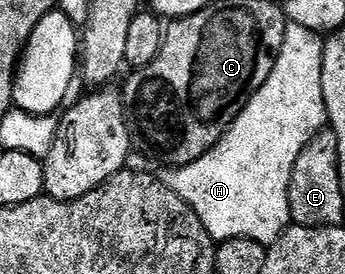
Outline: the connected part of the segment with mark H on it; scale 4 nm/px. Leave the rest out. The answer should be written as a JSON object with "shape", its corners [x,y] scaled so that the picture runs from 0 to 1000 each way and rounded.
{"shape":[[[838,88],[835,106],[829,109],[829,139],[817,153],[817,182],[806,197],[806,212],[794,226],[794,255],[783,255],[783,285],[771,285],[771,299],[742,339],[736,343],[736,358],[725,358],[725,372],[719,383],[710,387],[710,394],[701,401],[701,416],[690,416],[690,431],[684,442],[661,464],[655,474],[655,489],[646,496],[641,511],[635,511],[632,522],[623,526],[623,533],[597,562],[586,562],[586,577],[574,577],[562,591],[551,591],[539,606],[528,606],[525,613],[507,617],[496,635],[499,646],[484,646],[481,668],[487,668],[490,679],[519,715],[530,723],[539,741],[545,741],[548,752],[557,755],[562,766],[562,781],[574,781],[574,796],[586,810],[586,825],[597,825],[597,839],[612,854],[614,872],[635,883],[641,876],[664,876],[667,869],[725,869],[736,883],[748,883],[751,891],[762,891],[768,898],[786,898],[797,876],[806,872],[806,865],[826,847],[826,839],[841,828],[846,818],[846,785],[841,781],[841,723],[835,719],[835,697],[841,693],[841,650],[846,646],[846,624],[852,620],[852,591],[864,591],[864,562],[875,562],[875,547],[887,536],[893,522],[910,500],[916,500],[928,482],[942,478],[945,467],[945,442],[951,434],[951,405],[945,401],[945,387],[939,383],[939,347],[933,343],[933,226],[939,223],[939,153],[942,135],[925,131],[922,124],[910,124],[899,109],[887,109],[887,95],[864,95],[861,88]]]}

